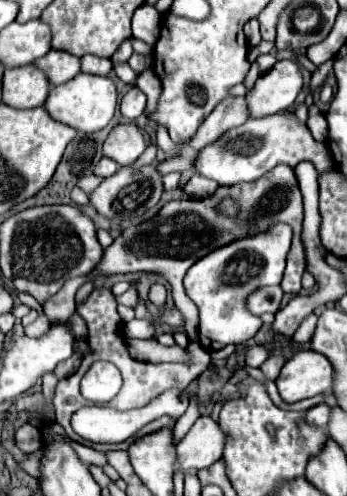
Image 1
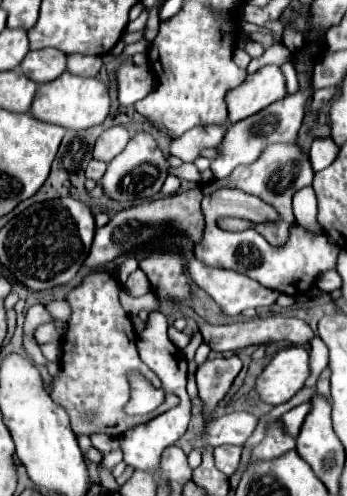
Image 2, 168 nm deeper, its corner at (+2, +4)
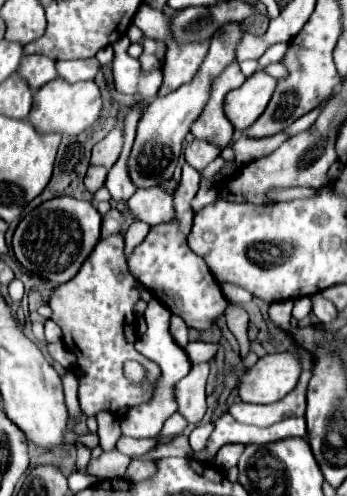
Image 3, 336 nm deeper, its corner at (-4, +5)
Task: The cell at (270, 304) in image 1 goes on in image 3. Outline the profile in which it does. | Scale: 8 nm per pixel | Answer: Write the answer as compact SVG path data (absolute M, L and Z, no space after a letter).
M160 188L152 190L136 190L136 194L126 202L128 214L136 220L148 222L150 226L156 226L160 222L172 220L172 196L166 194Z

